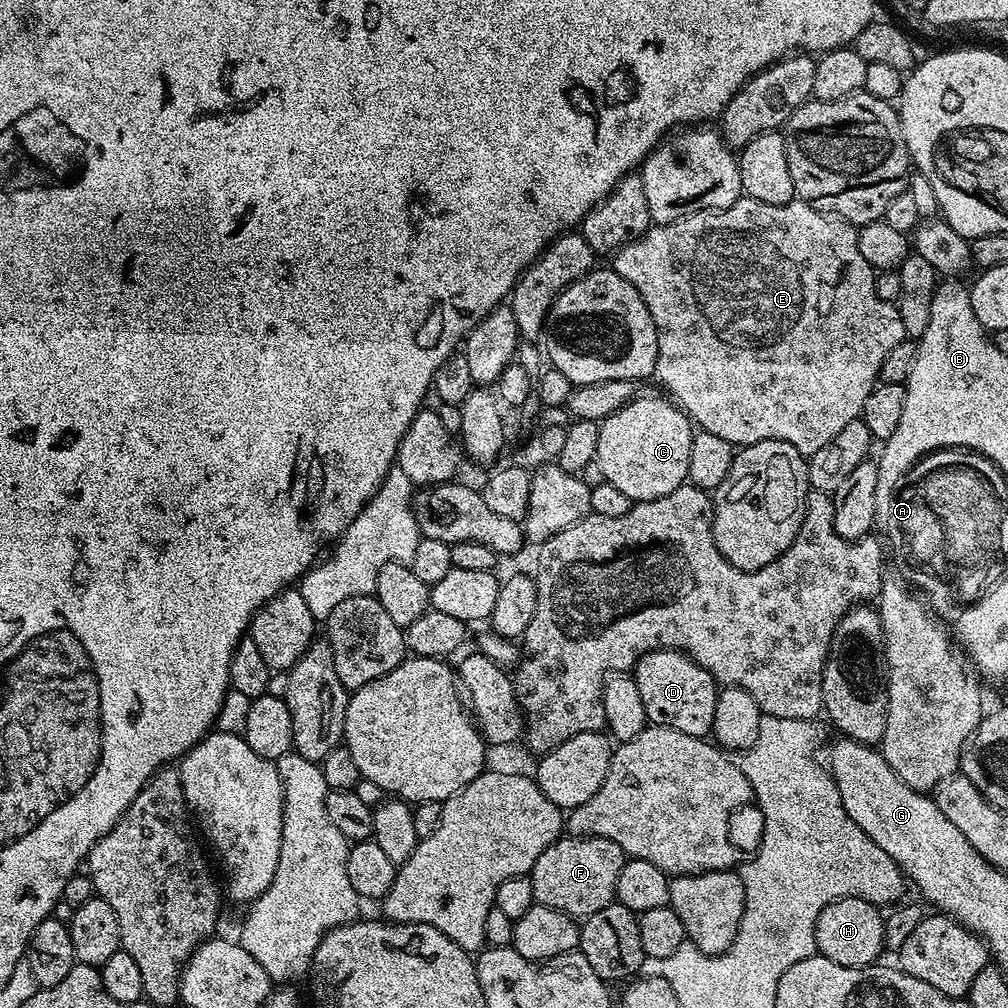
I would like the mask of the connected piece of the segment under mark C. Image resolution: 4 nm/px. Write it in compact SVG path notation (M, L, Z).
M641 394L610 418L599 421L595 460L602 466L604 483L622 490L633 502L666 498L688 479L694 425L679 404L659 395Z

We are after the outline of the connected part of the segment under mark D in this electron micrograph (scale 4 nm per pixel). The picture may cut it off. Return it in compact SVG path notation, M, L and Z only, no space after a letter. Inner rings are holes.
M675 650L647 652L635 666L634 679L642 694L642 706L646 706L649 725L666 726L701 738L711 733L718 685L716 679L689 656Z

